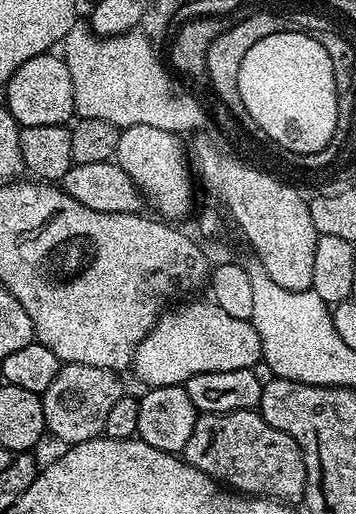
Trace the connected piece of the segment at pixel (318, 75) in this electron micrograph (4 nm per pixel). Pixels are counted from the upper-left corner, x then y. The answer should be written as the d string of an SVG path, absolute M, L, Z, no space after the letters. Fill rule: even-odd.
M281 30L262 38L262 42L254 42L246 58L242 58L242 70L238 70L238 90L248 111L247 119L253 120L261 128L259 131L278 147L306 155L321 151L330 142L338 121L334 66L331 65L330 54L326 54L315 35L301 30Z

